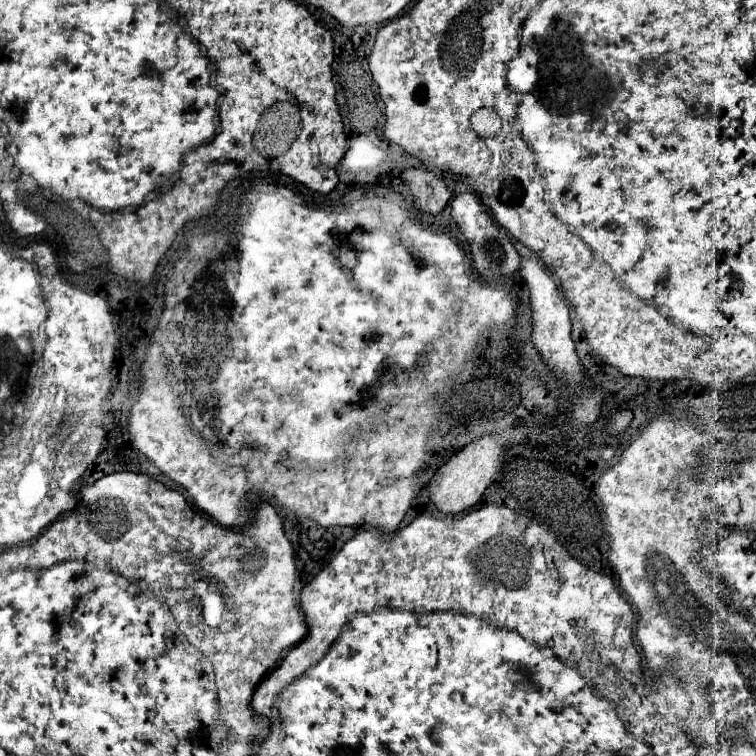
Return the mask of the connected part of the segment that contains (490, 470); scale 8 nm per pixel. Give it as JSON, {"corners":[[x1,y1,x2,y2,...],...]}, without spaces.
{"corners":[[494,433,486,435,468,447,464,447,460,453,454,453,432,477,428,491,430,491,430,501,436,505,438,511,444,515,458,515,472,505,476,505,486,491,486,487,494,481,496,473,500,471,500,455,504,453,504,437]]}

